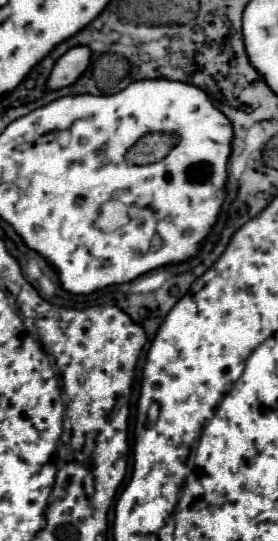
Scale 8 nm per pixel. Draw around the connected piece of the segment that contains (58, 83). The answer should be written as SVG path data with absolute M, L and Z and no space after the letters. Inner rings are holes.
M75 46L67 54L63 54L51 72L47 88L59 90L63 86L71 86L89 66L89 56L91 56L91 50L85 46Z

